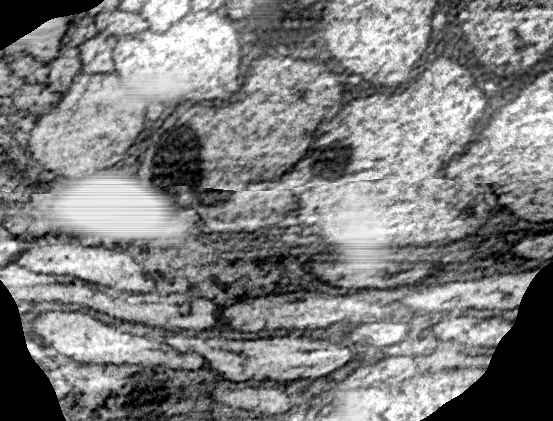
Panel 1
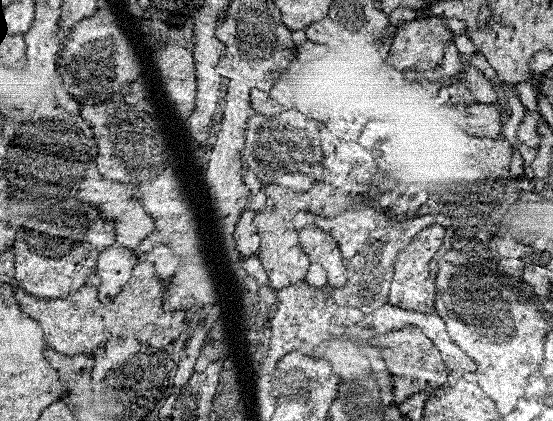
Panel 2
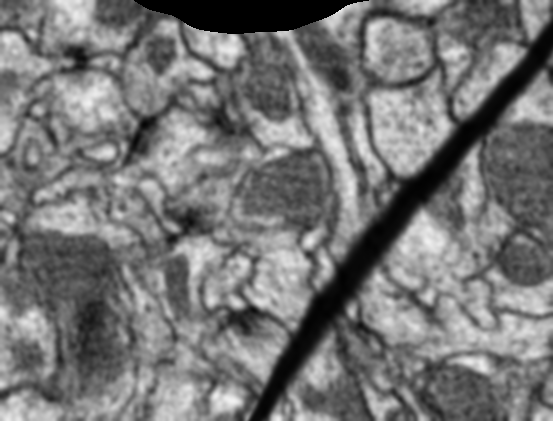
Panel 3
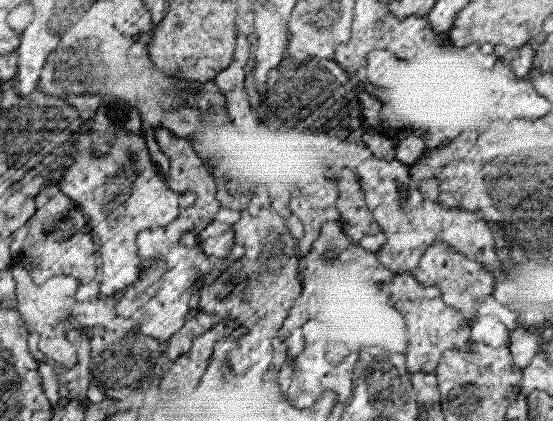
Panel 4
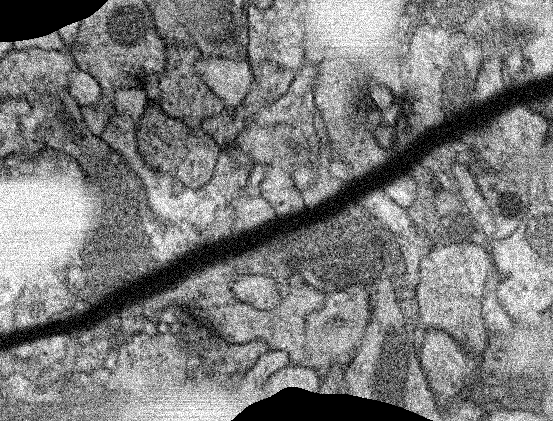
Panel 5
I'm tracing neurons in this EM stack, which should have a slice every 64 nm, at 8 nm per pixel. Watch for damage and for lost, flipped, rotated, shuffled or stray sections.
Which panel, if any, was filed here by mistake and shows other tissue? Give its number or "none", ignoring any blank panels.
1

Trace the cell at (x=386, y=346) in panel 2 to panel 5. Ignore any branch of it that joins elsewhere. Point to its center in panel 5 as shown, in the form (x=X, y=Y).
(x=181, y=92)

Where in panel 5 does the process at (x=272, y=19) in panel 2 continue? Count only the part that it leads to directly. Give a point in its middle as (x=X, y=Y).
(x=336, y=327)

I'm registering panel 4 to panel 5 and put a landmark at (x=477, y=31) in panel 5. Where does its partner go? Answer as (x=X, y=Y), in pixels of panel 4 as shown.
(x=110, y=327)

